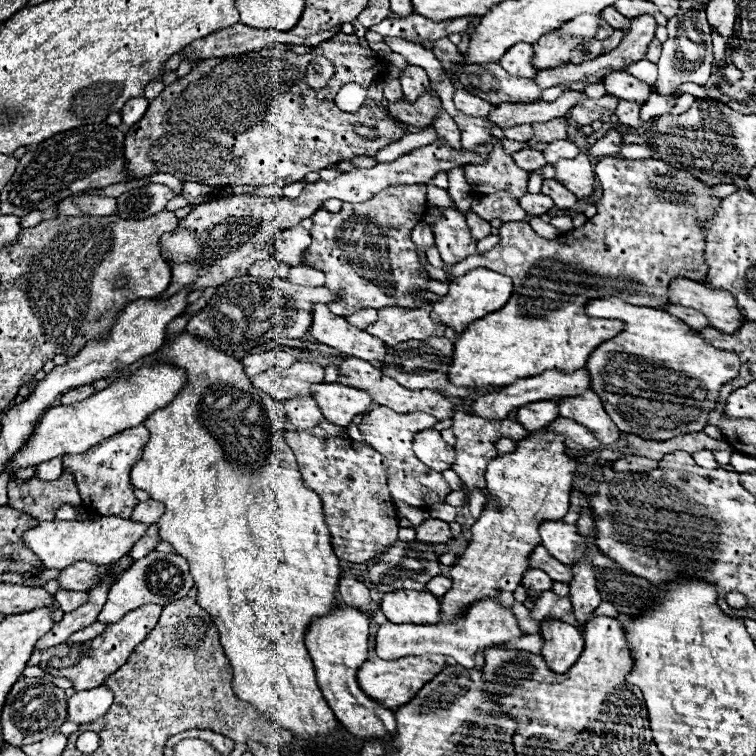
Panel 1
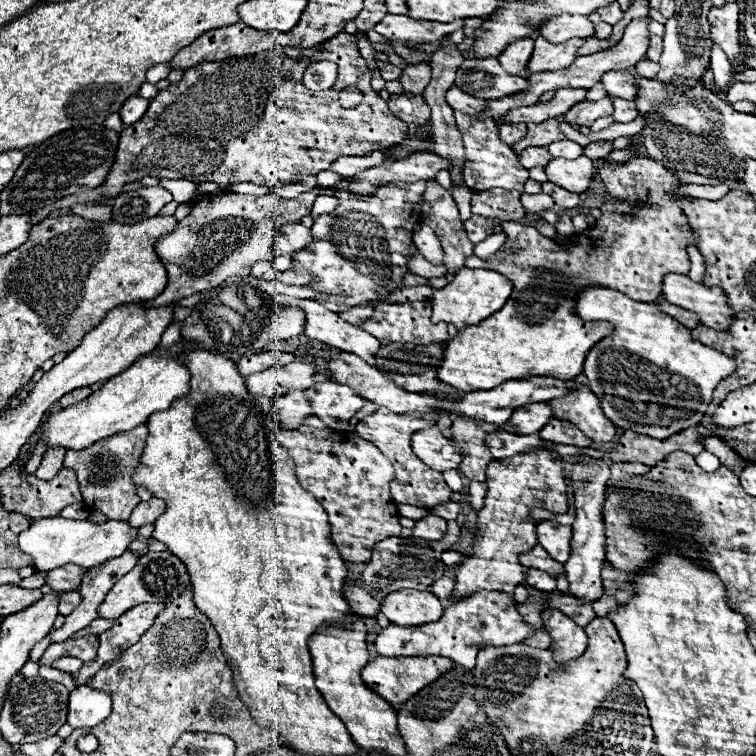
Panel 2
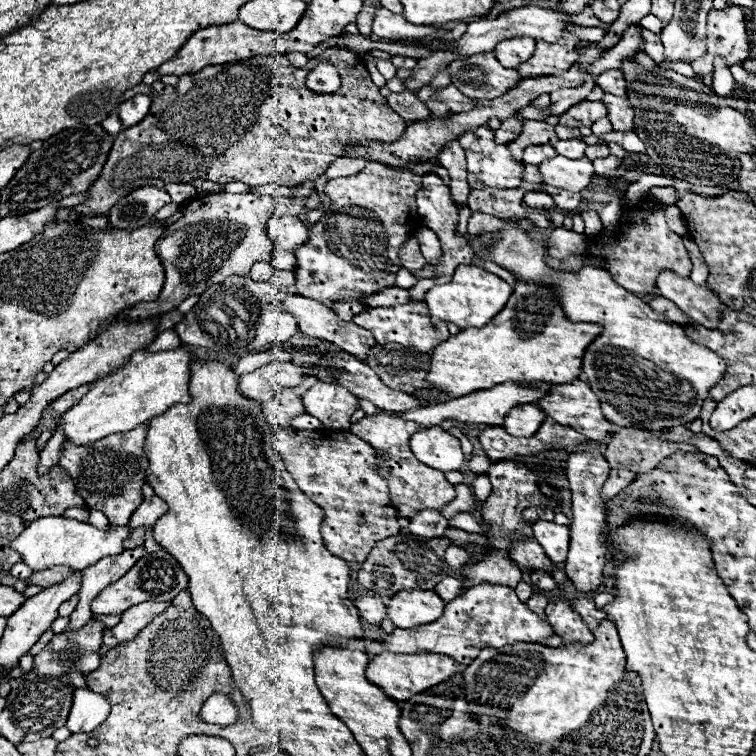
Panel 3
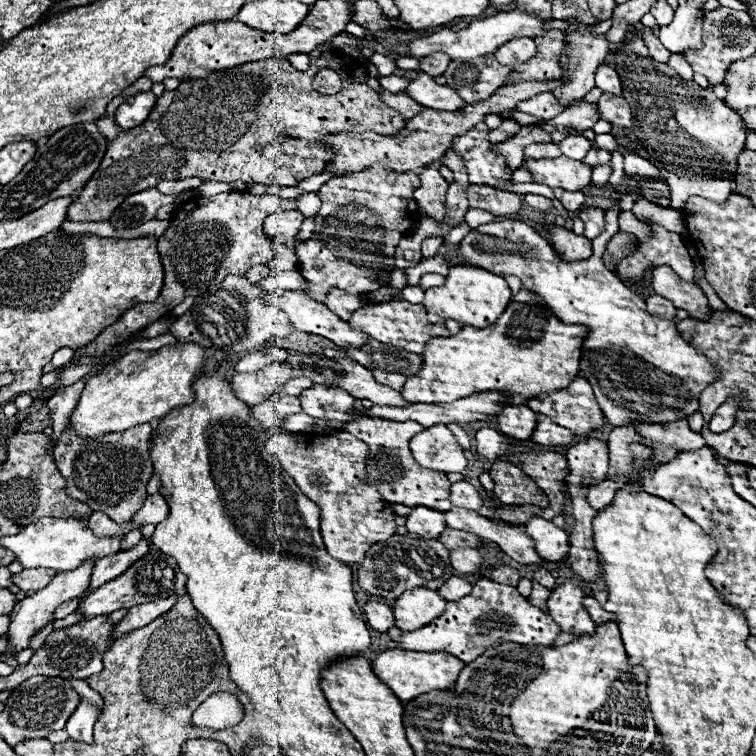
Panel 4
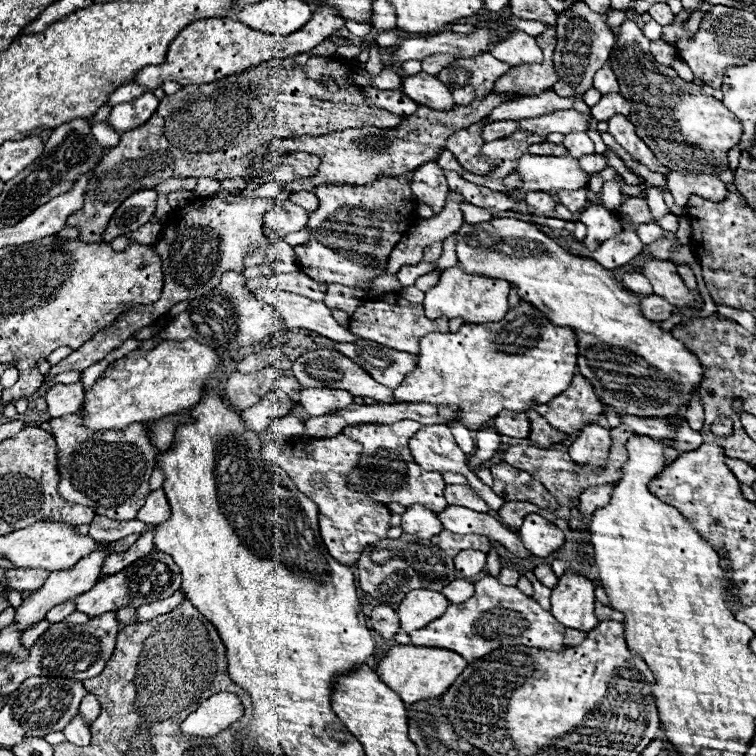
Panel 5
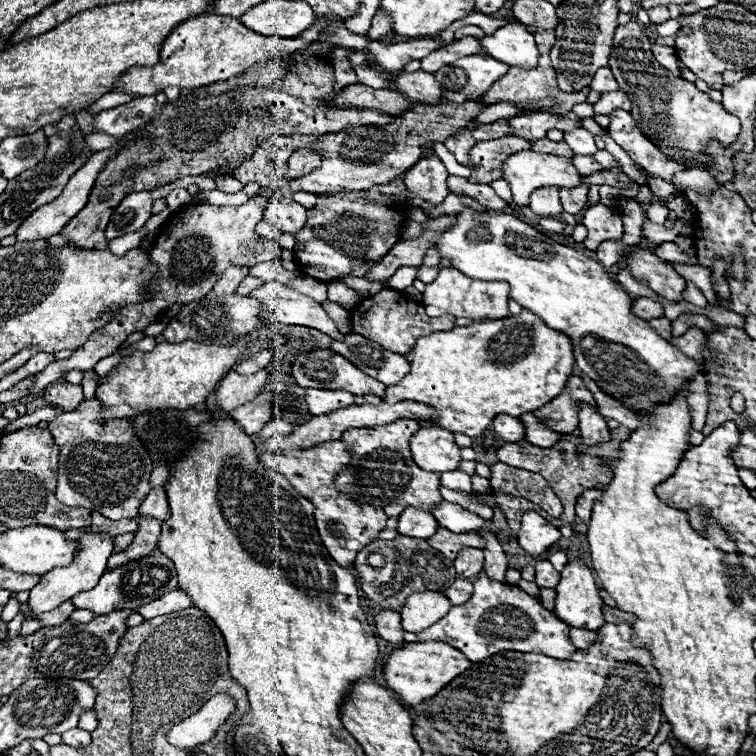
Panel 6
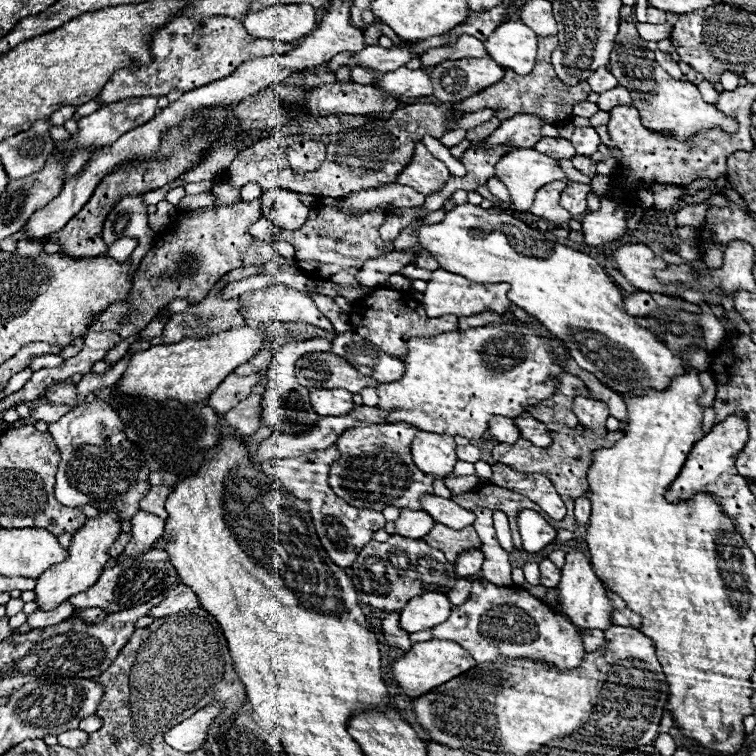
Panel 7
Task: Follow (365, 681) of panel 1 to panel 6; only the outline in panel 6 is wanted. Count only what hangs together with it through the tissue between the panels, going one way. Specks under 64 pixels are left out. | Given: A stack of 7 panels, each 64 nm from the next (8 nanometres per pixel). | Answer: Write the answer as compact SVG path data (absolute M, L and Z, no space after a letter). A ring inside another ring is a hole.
M408 642L406 646L394 650L384 664L384 676L392 690L396 690L406 704L420 704L426 698L432 698L436 690L442 690L452 678L468 670L472 662L460 654L454 646L448 646L446 642Z

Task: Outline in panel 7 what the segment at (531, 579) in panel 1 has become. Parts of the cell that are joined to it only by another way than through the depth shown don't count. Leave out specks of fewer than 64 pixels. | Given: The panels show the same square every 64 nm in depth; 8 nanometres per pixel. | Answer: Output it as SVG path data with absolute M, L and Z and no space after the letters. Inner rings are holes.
M542 560L540 562L540 578L542 578L542 586L546 586L546 588L556 588L558 586L558 582L560 582L560 576L562 576L562 572L560 572L560 568L556 568L550 560Z

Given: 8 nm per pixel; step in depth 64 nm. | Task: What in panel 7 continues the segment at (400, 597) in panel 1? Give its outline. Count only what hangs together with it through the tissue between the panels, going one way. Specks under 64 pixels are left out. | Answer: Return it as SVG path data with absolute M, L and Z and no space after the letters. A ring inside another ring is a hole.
M422 594L400 610L400 622L406 632L420 632L444 622L450 610L452 604L446 594Z

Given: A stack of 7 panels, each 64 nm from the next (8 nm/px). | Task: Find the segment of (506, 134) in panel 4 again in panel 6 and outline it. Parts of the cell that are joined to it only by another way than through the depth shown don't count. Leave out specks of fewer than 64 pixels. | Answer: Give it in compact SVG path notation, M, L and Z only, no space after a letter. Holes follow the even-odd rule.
M500 118L492 124L482 124L472 130L472 138L476 138L476 140L496 140L496 138L502 138L504 134L508 134L508 120L506 118Z

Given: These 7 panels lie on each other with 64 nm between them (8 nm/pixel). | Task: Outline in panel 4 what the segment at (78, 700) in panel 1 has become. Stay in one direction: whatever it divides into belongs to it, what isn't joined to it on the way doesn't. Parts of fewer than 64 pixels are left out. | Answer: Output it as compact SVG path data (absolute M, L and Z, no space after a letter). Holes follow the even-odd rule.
M80 700L80 706L70 716L70 720L68 720L64 730L68 732L68 736L72 740L92 744L92 728L94 728L94 722L98 720L98 716L100 716L100 710L96 710L94 706L86 704L84 700Z

